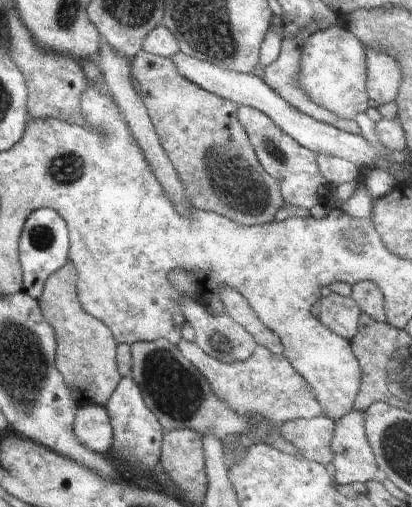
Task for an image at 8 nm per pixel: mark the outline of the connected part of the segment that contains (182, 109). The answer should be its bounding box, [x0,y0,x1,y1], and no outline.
[130,50,286,226]

